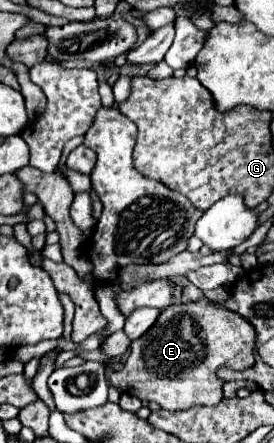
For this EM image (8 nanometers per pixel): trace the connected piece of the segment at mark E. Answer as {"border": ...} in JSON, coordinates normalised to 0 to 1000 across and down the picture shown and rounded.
{"border":[[[730,675],[708,684],[628,684],[591,702],[569,734],[526,752],[511,765],[489,765],[474,779],[474,801],[445,837],[401,847],[401,865],[504,896],[511,905],[577,910],[591,923],[657,928],[701,914],[788,914],[810,901],[810,860],[788,851],[803,824],[839,833],[905,833],[927,819],[927,783],[934,783],[934,747],[927,738],[854,702],[810,698],[759,675]]]}

